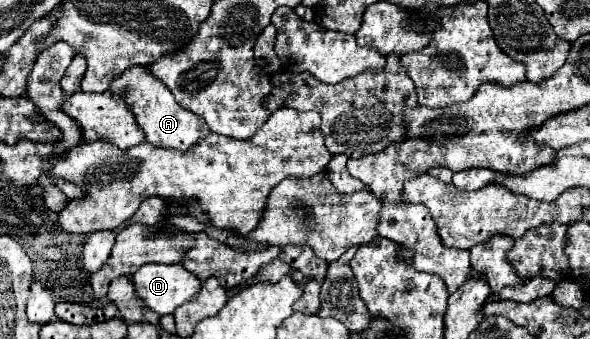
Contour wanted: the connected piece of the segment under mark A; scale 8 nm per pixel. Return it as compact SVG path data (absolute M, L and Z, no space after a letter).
M132 66L128 68L120 78L116 78L110 86L112 92L126 96L128 104L132 106L132 112L138 120L138 126L146 132L146 140L160 148L174 148L180 152L188 152L192 146L196 146L200 140L204 140L210 134L210 128L204 124L204 118L184 110L172 96L172 92L154 78L144 66Z

